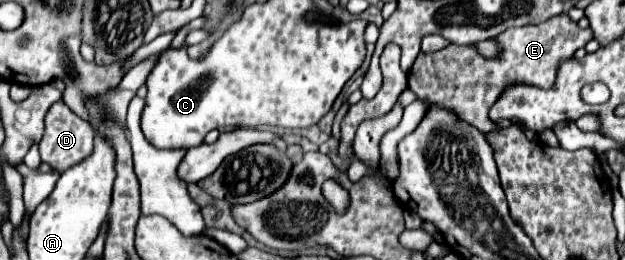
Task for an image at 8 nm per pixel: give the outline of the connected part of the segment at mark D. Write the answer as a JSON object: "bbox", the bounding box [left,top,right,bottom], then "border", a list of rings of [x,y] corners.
{"bbox":[40,101,94,173],"border":[[[58,101],[50,107],[48,115],[46,115],[46,131],[44,131],[44,137],[40,141],[40,157],[42,157],[42,163],[48,163],[52,169],[64,173],[66,169],[74,167],[76,163],[82,163],[88,155],[92,155],[94,151],[94,133],[90,129],[90,125],[82,119],[78,119],[68,107],[64,101]]]}

